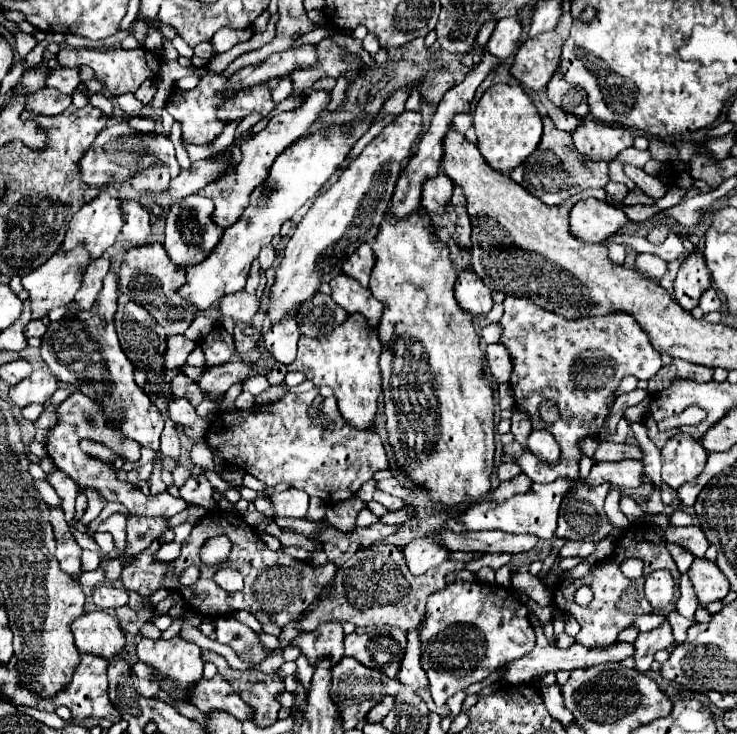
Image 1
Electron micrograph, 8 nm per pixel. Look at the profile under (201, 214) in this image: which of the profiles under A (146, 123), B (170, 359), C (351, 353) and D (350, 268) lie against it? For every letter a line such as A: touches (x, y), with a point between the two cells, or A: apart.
A: apart
B: apart
C: apart
D: apart

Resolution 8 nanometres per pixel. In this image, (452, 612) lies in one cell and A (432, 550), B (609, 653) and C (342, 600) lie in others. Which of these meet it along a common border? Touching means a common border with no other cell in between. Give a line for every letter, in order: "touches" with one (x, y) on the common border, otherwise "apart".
A: apart
B: touches (529, 651)
C: touches (430, 596)

